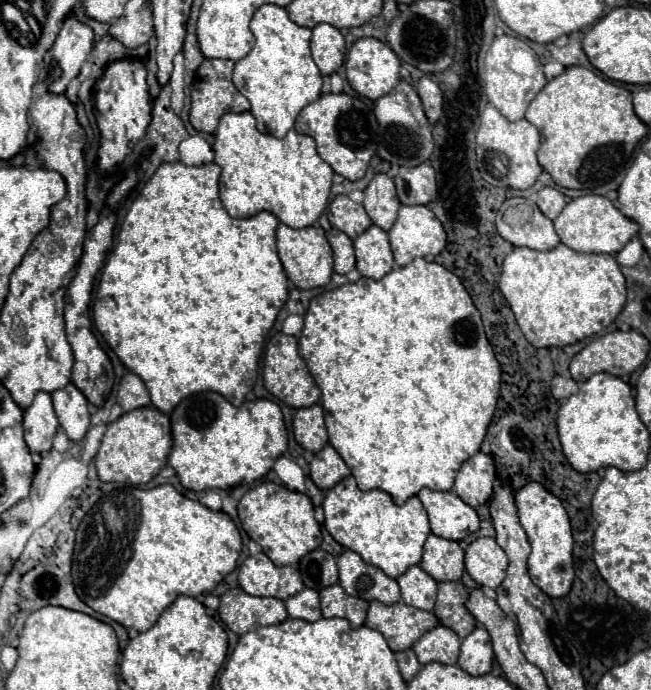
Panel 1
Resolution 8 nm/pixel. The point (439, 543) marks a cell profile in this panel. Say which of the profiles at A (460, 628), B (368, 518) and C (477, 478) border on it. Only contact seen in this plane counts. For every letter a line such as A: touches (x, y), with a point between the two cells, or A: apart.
A: touches (449, 580)
B: touches (422, 548)
C: apart

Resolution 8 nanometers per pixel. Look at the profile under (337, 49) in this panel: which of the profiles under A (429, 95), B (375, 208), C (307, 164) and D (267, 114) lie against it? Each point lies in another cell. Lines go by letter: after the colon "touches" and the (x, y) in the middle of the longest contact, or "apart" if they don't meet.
A: apart
B: apart
C: apart
D: touches (311, 54)

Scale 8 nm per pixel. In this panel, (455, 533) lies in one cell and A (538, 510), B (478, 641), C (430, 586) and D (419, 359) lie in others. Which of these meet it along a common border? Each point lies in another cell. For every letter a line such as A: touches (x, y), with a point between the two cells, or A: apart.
A: apart
B: apart
C: apart
D: touches (433, 489)

